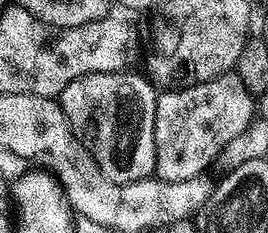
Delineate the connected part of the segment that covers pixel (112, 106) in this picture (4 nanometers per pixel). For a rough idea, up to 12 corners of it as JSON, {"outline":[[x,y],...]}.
{"outline":[[85,74],[57,98],[114,184],[155,176],[157,88]]}

